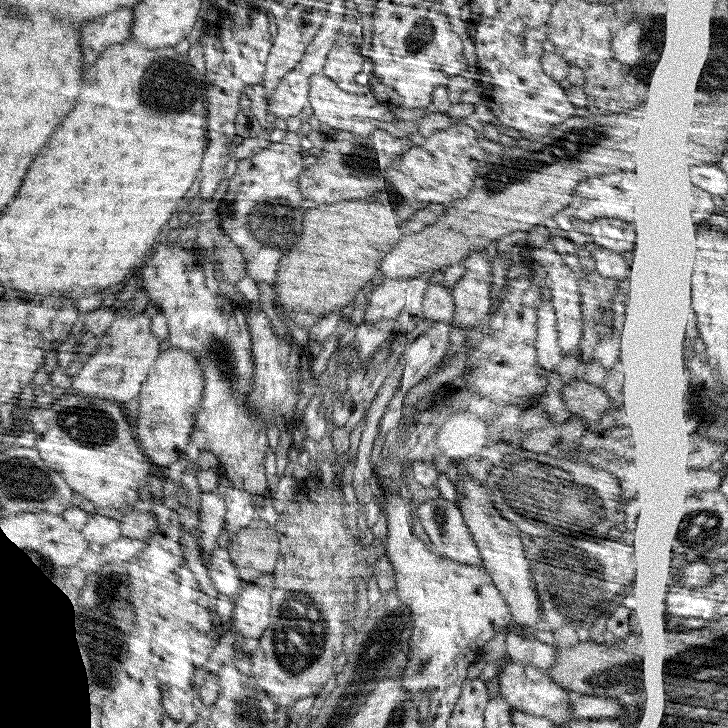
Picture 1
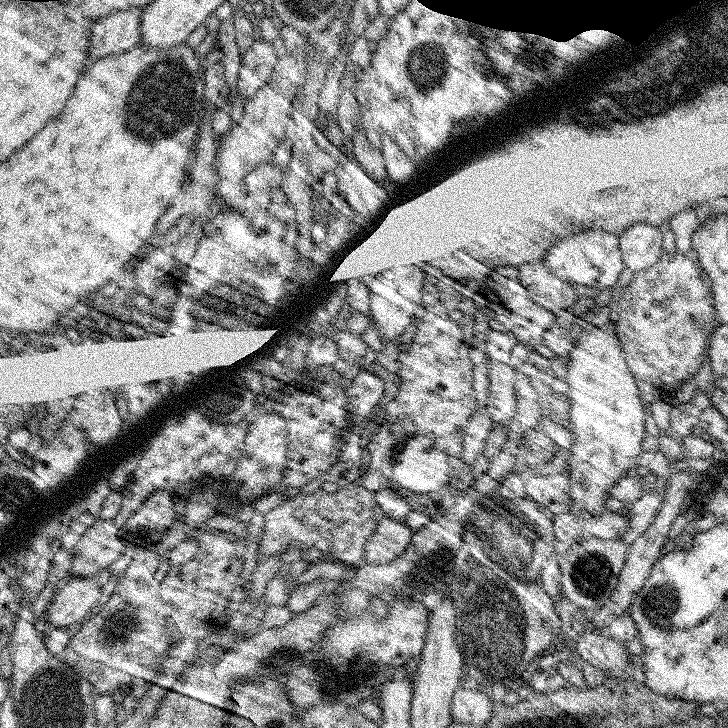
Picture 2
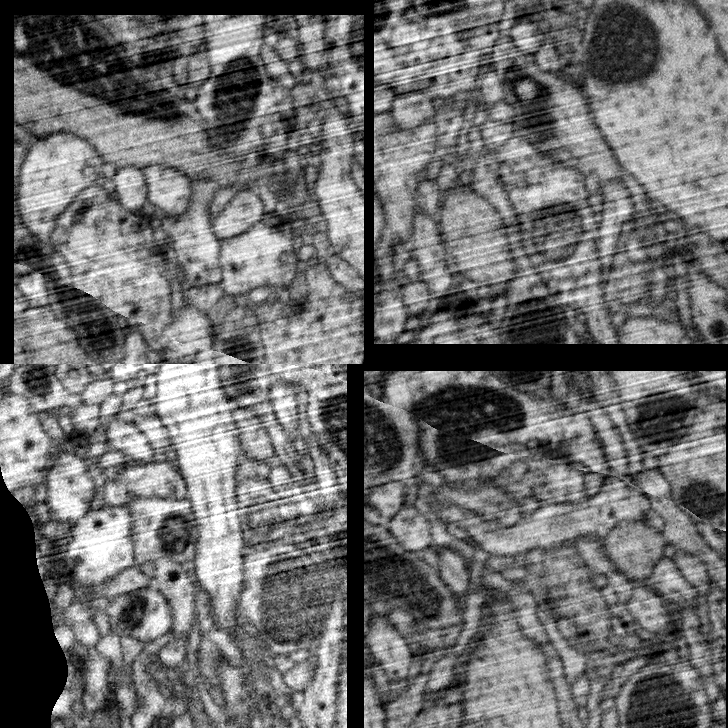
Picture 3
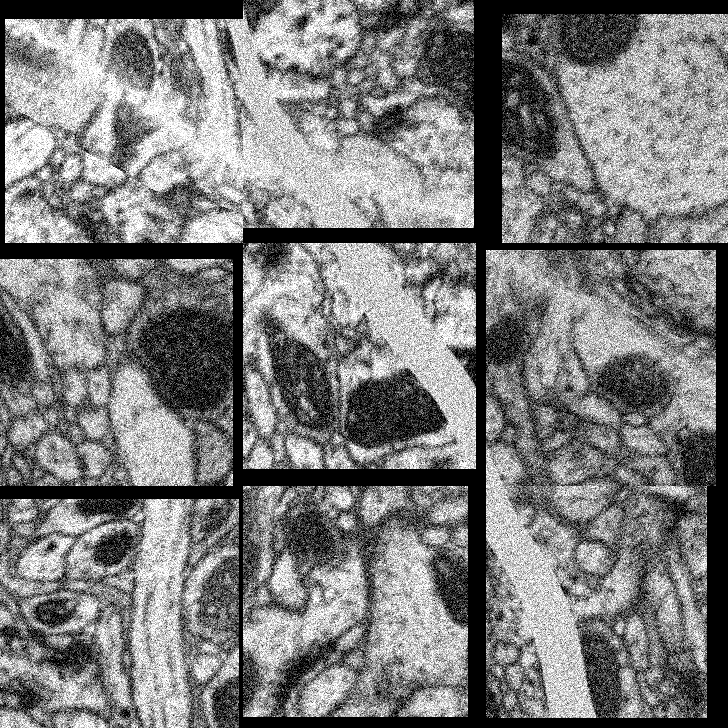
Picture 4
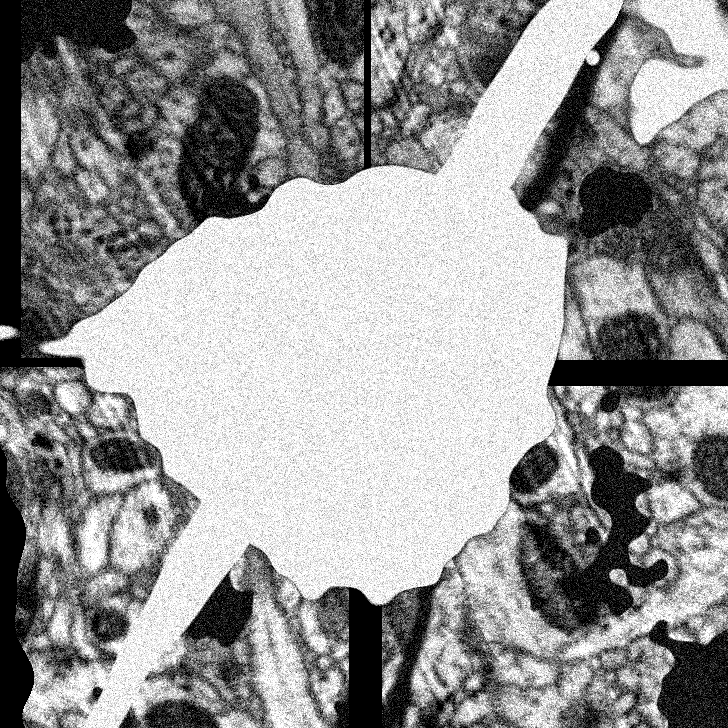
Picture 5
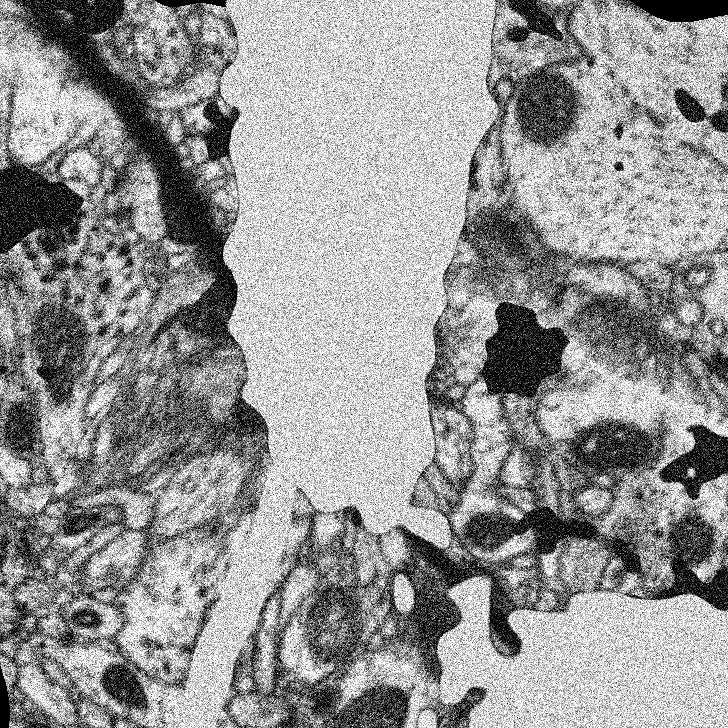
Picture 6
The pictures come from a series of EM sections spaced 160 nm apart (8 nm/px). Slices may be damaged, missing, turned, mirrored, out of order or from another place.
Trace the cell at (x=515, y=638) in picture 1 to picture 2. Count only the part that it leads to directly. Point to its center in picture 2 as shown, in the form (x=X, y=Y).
(x=474, y=708)

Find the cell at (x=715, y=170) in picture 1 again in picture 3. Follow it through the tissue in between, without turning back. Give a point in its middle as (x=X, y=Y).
(x=131, y=188)

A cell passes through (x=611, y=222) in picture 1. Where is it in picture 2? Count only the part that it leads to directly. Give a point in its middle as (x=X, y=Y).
(x=549, y=292)

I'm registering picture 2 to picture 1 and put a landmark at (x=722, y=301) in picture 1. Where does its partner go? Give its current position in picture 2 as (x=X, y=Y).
(x=595, y=367)

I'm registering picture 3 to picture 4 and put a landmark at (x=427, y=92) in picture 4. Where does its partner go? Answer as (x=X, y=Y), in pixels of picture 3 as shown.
(x=502, y=140)

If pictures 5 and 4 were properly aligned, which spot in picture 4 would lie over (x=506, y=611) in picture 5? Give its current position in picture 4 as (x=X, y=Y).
(x=400, y=612)

